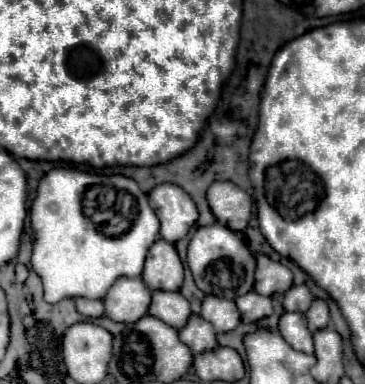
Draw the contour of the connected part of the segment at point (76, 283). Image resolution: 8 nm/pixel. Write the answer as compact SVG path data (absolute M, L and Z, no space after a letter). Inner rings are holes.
M54 168L38 184L36 198L30 206L30 222L34 230L32 270L42 278L44 300L56 304L64 298L104 298L106 290L120 278L138 278L142 274L148 248L158 240L160 222L148 206L146 194L138 184L123 175L104 177L86 174L76 168ZM107 183L117 190L128 191L138 202L138 218L122 236L110 238L94 228L94 222L82 212L82 196L88 186Z

